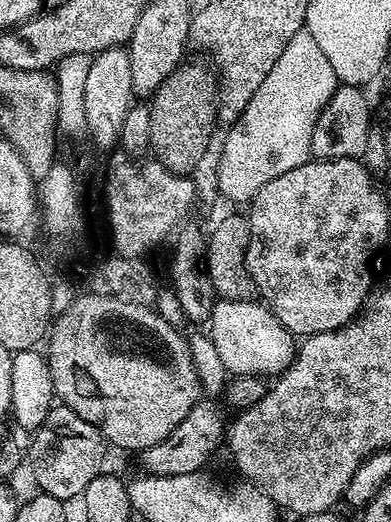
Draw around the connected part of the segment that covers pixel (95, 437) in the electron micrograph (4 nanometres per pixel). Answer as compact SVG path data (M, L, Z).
M52 406L49 416L45 416L45 424L41 424L29 438L29 466L35 477L38 489L44 494L60 500L78 499L89 488L89 480L93 480L104 469L103 457L109 451L108 443L102 432L89 420L81 420L77 412L67 406Z

